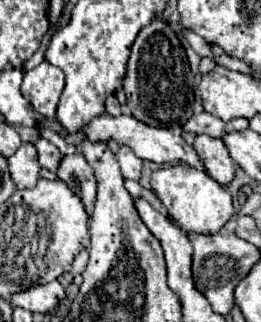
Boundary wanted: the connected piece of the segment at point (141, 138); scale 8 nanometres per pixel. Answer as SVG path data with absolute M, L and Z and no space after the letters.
M101 115L101 117L95 117L91 119L89 123L85 123L83 129L75 131L75 133L69 133L61 127L61 123L57 123L57 119L43 119L39 121L39 127L43 129L51 129L55 131L57 135L61 135L67 143L71 145L79 145L81 139L93 139L93 143L97 141L103 141L103 143L109 143L111 139L115 139L119 145L127 145L131 147L131 151L143 159L143 161L155 161L155 163L169 163L169 161L185 161L189 163L191 167L195 169L203 169L197 153L193 147L189 147L181 135L175 135L171 133L169 129L161 129L161 127L149 127L145 123L141 123L139 119L133 119L133 115L121 115L121 117L111 117L111 115Z

